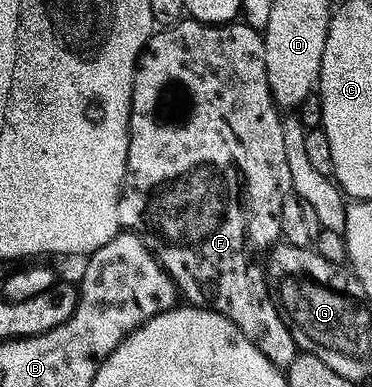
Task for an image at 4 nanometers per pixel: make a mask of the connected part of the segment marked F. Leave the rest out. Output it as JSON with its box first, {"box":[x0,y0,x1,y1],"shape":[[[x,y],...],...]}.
{"box":[118,18,301,370],"shape":[[[188,18],[174,28],[157,31],[148,41],[143,56],[138,61],[136,79],[132,81],[132,127],[128,147],[128,176],[124,179],[124,189],[118,202],[120,227],[125,232],[136,233],[147,244],[149,251],[159,261],[160,267],[174,278],[179,295],[184,296],[193,308],[202,308],[224,316],[246,334],[274,362],[274,366],[286,370],[297,356],[301,355],[291,327],[282,315],[277,301],[269,287],[262,282],[261,269],[252,265],[252,259],[261,252],[267,253],[273,246],[281,243],[282,212],[288,196],[293,195],[290,162],[286,159],[286,134],[281,109],[272,98],[270,79],[267,78],[266,46],[264,37],[257,29],[249,28],[247,23],[237,22],[227,26],[197,24]]]}

